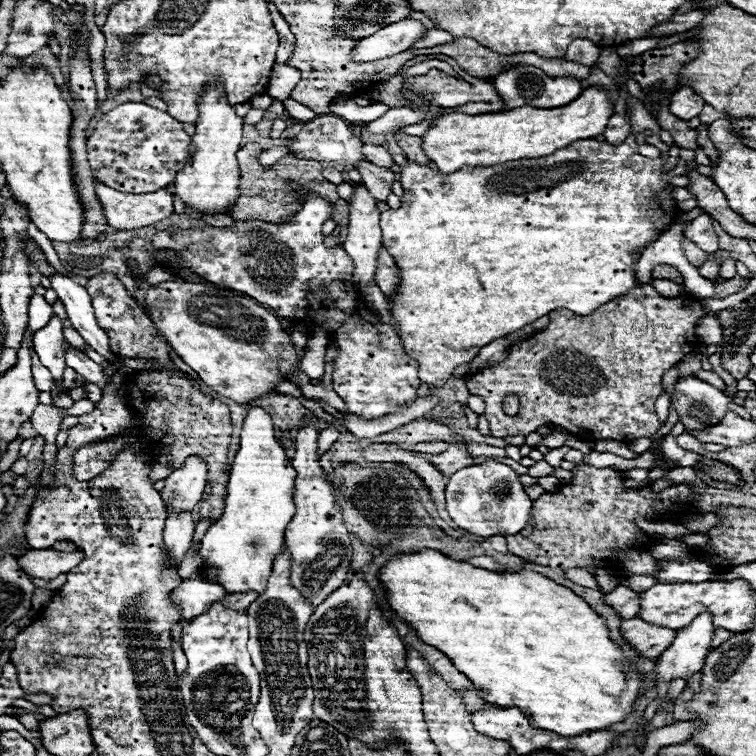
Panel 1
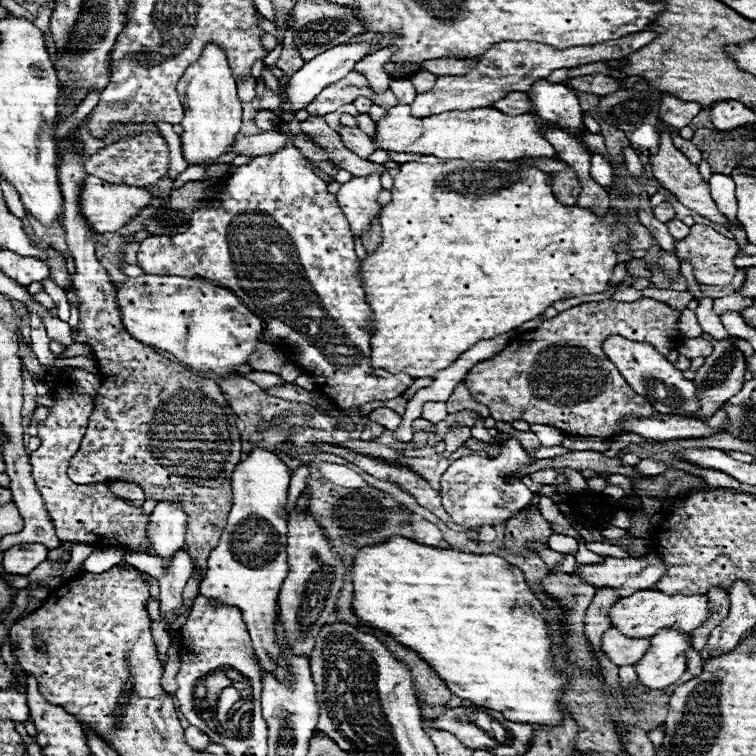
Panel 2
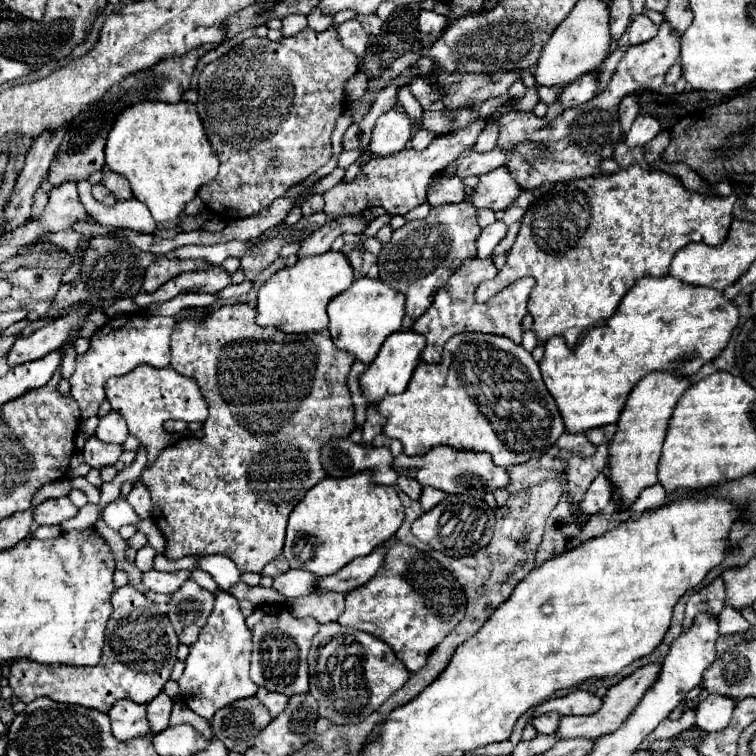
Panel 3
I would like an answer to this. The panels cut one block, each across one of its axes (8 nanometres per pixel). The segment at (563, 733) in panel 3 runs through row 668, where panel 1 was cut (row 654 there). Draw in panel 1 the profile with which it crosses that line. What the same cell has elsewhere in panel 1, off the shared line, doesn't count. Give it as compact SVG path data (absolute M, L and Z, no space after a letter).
M632 618L632 620L622 620L620 632L624 636L624 640L644 658L652 660L658 658L668 644L674 640L676 630L670 628L662 628L662 626L654 626L648 624L640 618Z

